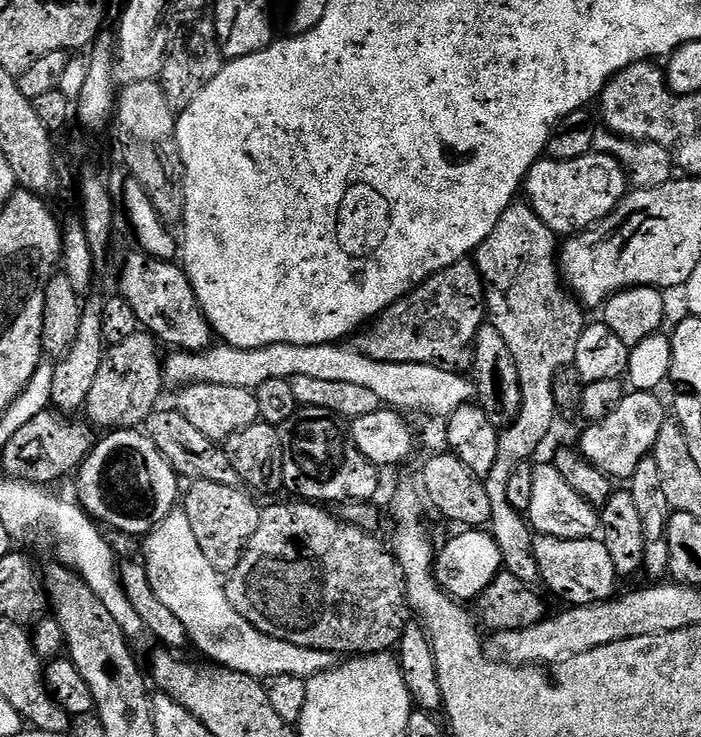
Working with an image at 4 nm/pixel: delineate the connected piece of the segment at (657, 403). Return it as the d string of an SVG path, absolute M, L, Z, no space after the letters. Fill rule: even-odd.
M629 391L622 402L618 402L614 414L610 414L605 420L587 425L588 429L580 436L578 451L609 478L627 481L634 470L638 470L638 462L652 455L654 442L658 442L658 434L666 419L664 404L658 397L656 392Z

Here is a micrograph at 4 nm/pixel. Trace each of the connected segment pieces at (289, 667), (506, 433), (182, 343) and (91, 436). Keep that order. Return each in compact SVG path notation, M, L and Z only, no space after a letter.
M183 510L171 512L159 526L143 537L144 556L142 562L146 566L146 574L150 574L150 586L154 586L154 594L158 594L158 602L171 610L174 618L186 626L189 641L213 665L229 668L247 676L267 678L278 674L294 674L295 676L317 676L326 670L336 667L337 653L310 650L306 646L298 646L289 640L281 640L279 636L262 634L234 606L230 606L230 598L226 598L225 581L221 573L210 566L206 554L202 554L202 546L194 538L194 530L190 527L190 518L186 518Z
M514 202L504 211L498 226L494 226L494 230L490 230L488 237L476 248L474 263L484 280L487 319L498 330L498 334L502 334L506 346L510 346L514 366L518 366L518 382L522 394L518 418L500 432L498 458L494 458L494 467L490 474L483 477L486 494L490 494L490 531L494 542L498 542L503 571L514 574L526 585L536 586L540 584L538 558L534 558L536 536L525 513L510 506L510 497L506 494L508 479L517 466L529 463L533 459L531 456L539 450L540 443L552 432L552 423L555 422L556 416L558 417L558 409L554 402L554 378L562 369L574 365L574 350L578 350L578 338L582 338L586 327L586 312L562 279L556 233L547 228L527 202Z
M133 250L124 260L120 268L120 288L118 294L130 302L134 314L138 314L138 322L141 329L151 333L161 345L169 344L167 347L182 352L204 352L213 347L214 333L202 306L198 302L198 294L194 294L194 286L190 278L184 273L179 263L171 260L159 260L150 254L139 250Z
M49 410L30 418L26 426L21 426L14 438L6 442L2 450L3 471L15 480L31 480L34 484L52 486L63 476L71 477L92 452L98 436L92 424L80 418L69 418L63 412Z

